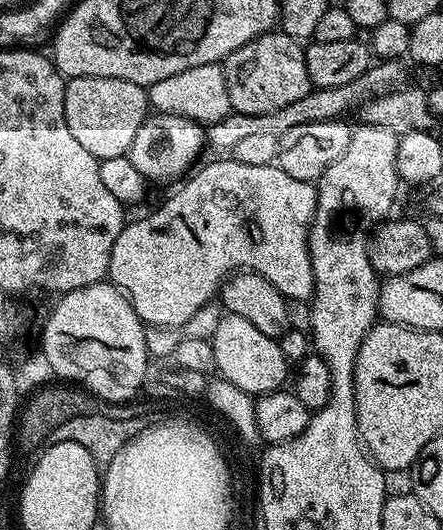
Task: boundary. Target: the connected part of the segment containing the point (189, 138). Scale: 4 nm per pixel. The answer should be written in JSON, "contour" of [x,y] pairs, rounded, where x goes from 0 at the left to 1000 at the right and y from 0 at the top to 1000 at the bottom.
{"contour":[[[350,211],[323,228],[318,242],[309,242],[309,257],[300,257],[284,296],[334,345],[348,347],[377,343],[384,336],[411,338],[451,304],[449,291],[454,298],[460,283],[463,245],[451,232],[418,219]]]}

